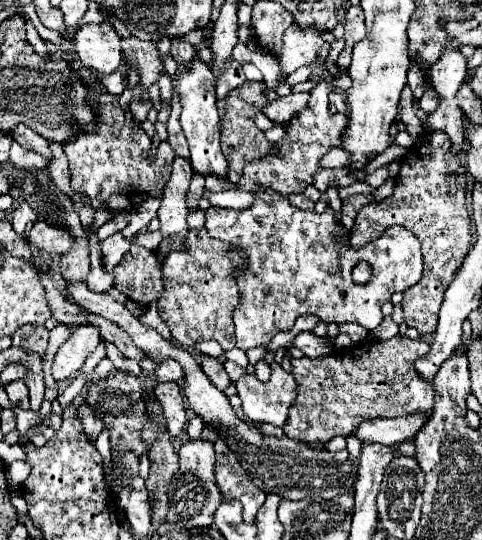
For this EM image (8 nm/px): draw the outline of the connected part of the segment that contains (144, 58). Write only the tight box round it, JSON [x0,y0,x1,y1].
[121,37,161,87]

